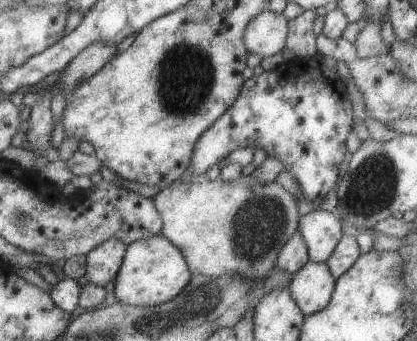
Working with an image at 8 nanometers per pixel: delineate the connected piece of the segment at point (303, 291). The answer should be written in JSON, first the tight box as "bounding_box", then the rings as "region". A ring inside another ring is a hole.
{"bounding_box":[288,261,334,315],"region":[[[308,261],[292,275],[288,291],[300,312],[311,315],[328,304],[334,285],[325,262]]]}

